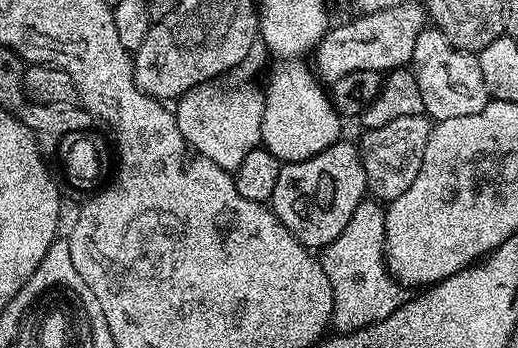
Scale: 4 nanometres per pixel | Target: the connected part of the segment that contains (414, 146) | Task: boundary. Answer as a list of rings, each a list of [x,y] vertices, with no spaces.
[[[427,115],[411,116],[410,118],[397,118],[395,122],[386,122],[381,128],[369,128],[363,134],[364,137],[358,140],[360,150],[360,161],[366,170],[368,179],[368,192],[375,199],[381,202],[397,200],[418,178],[418,170],[422,170],[422,154],[426,154],[426,142],[432,133],[433,121]]]

